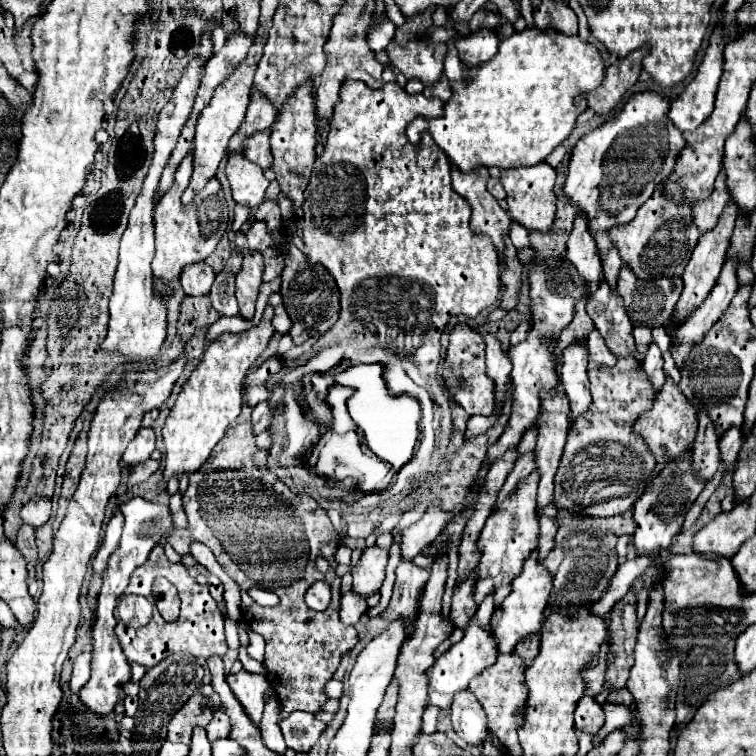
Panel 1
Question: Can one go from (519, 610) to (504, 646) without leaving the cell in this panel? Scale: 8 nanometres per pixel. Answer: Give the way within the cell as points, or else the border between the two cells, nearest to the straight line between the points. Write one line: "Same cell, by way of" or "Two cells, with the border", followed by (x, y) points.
Same cell, by way of (507, 628)

